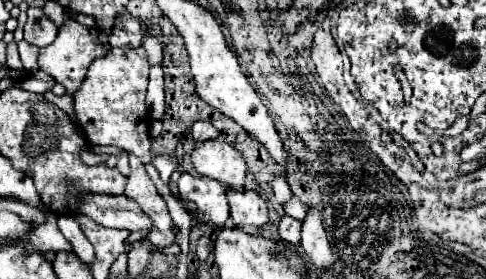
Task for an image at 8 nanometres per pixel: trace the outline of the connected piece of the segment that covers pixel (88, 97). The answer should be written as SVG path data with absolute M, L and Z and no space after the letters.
M112 48L110 54L94 60L86 74L86 82L74 94L74 108L78 124L90 144L116 146L128 154L142 158L150 152L150 116L146 112L146 86L148 86L148 58L144 48Z

